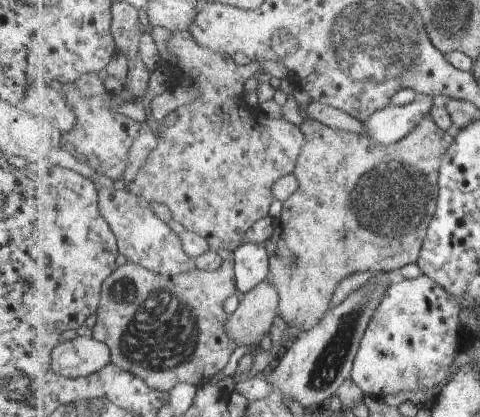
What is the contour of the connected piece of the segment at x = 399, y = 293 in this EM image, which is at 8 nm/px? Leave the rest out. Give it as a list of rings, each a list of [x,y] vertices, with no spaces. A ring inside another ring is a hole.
[[[429,276],[392,284],[363,336],[352,380],[378,399],[401,391],[445,388],[456,373],[451,366],[460,351],[461,308],[459,298]]]

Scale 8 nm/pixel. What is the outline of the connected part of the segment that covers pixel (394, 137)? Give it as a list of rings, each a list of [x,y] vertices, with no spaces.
[[[433,97],[415,100],[403,107],[387,106],[378,114],[373,114],[363,123],[363,136],[371,138],[375,144],[392,145],[406,138],[425,116],[432,113]]]

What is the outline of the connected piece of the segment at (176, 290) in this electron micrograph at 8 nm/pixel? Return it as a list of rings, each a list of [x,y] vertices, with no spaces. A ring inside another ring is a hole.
[[[233,259],[223,260],[219,270],[191,269],[179,275],[156,274],[128,261],[106,279],[102,288],[102,301],[99,304],[93,337],[110,347],[112,363],[138,375],[153,390],[170,394],[175,386],[182,383],[204,385],[229,364],[231,354],[237,348],[223,330],[229,316],[225,308],[227,299],[238,293]]]

